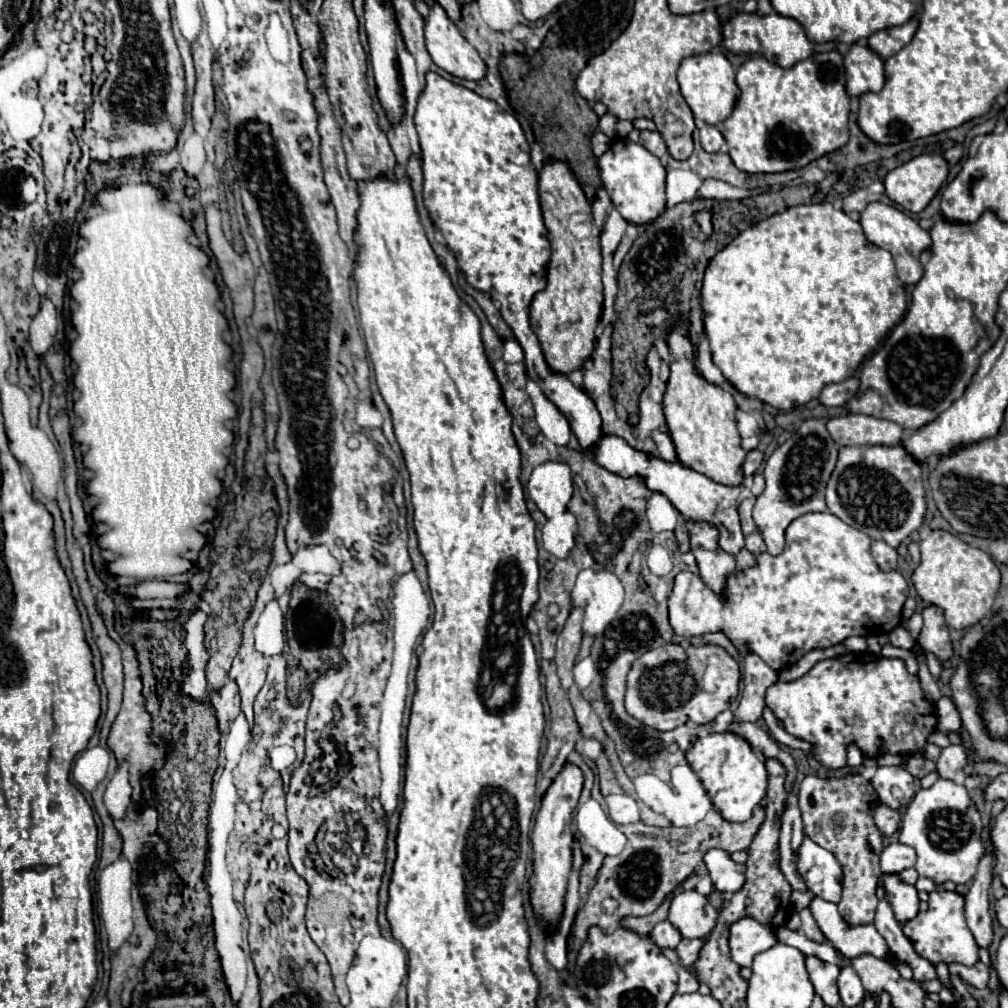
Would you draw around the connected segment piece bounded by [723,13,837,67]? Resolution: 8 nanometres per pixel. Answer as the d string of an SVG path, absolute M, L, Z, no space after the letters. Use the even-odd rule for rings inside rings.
M739 13L731 21L723 25L723 41L725 47L731 53L753 53L753 55L763 55L771 63L777 63L781 67L791 67L797 61L803 61L807 57L813 57L815 53L831 51L837 47L837 43L815 43L809 41L803 27L789 17L781 17L777 13L771 13L767 17L757 17L755 13Z

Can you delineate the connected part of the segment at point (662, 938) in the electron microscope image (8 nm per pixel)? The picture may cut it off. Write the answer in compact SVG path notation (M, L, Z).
M661 921L659 925L655 925L655 929L651 931L649 937L651 937L661 949L665 949L665 947L669 947L669 949L677 949L679 941L683 939L681 933L679 933L679 929L675 929L669 921Z

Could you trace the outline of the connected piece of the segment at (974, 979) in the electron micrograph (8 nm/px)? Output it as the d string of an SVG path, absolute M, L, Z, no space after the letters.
M951 963L949 965L949 973L959 975L965 983L969 983L969 985L973 985L977 989L983 989L987 985L987 981L989 981L989 969L983 963L975 963L973 967Z

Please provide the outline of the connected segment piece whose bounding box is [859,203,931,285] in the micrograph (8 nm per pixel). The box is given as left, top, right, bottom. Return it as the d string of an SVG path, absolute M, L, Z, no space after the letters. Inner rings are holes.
M869 203L867 209L861 213L859 219L863 233L867 237L869 243L889 251L893 255L895 267L897 267L897 277L907 283L907 285L915 285L919 281L919 277L923 277L923 267L919 263L919 255L923 253L923 249L931 247L931 237L929 231L921 229L911 217L907 217L903 211L895 209L893 205L885 205L885 203Z

